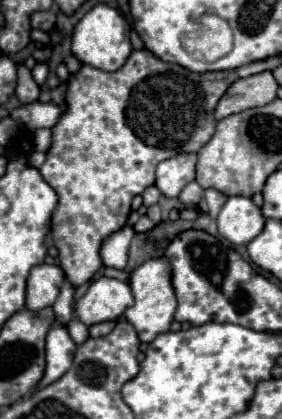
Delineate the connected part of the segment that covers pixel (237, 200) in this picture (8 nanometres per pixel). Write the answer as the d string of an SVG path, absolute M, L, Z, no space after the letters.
M230 196L218 214L218 232L232 244L248 244L260 234L266 218L260 208L244 196Z

